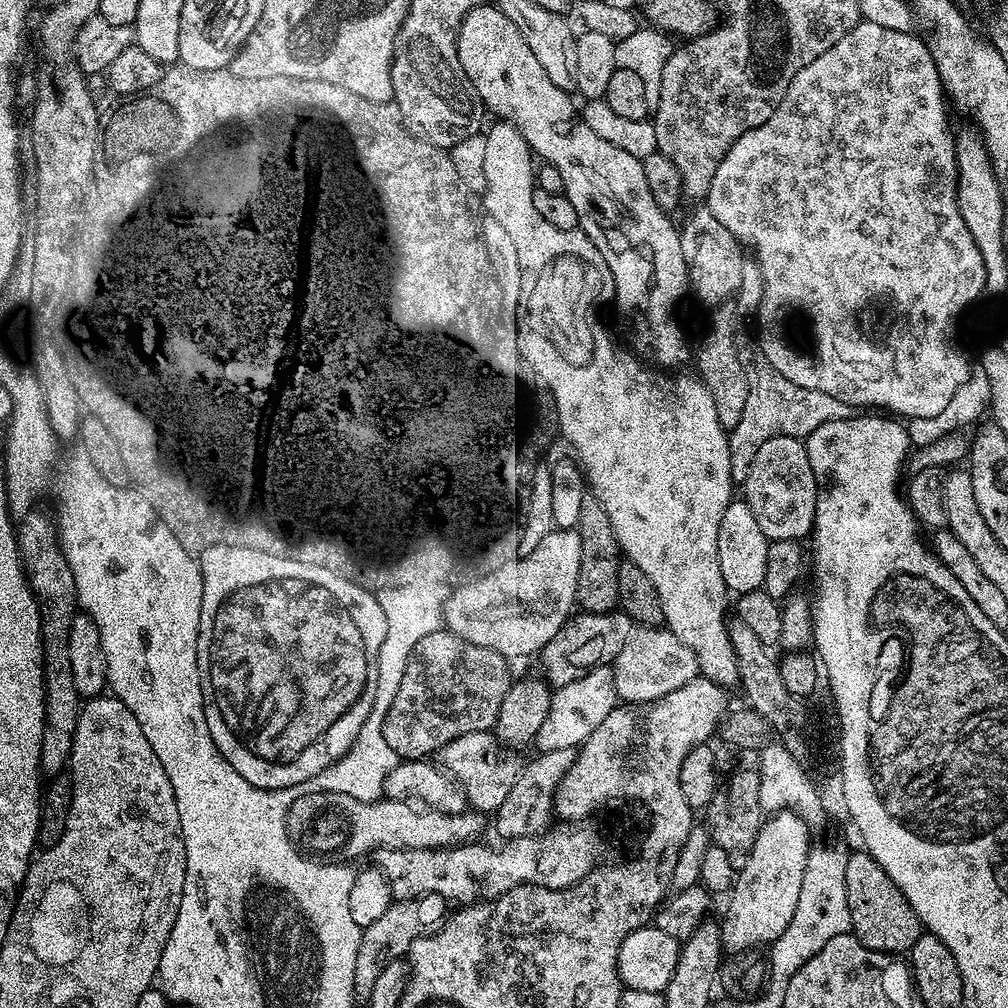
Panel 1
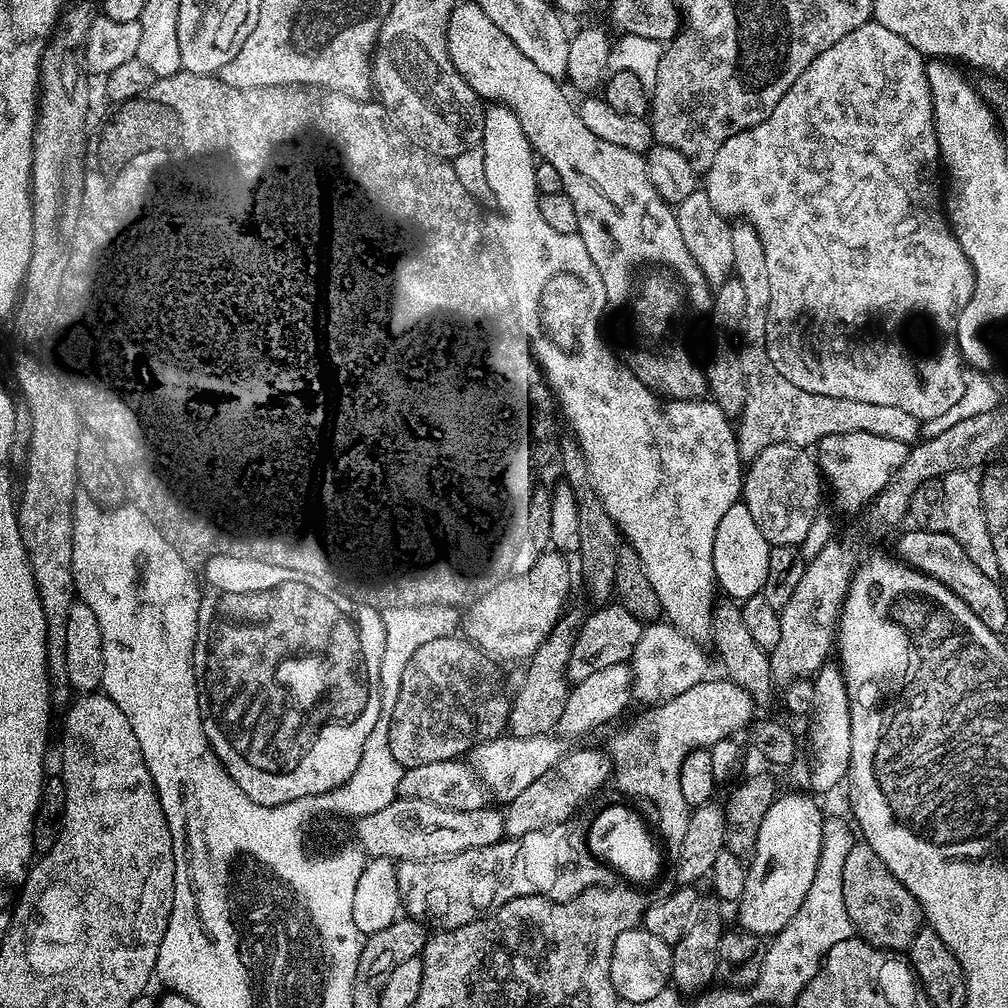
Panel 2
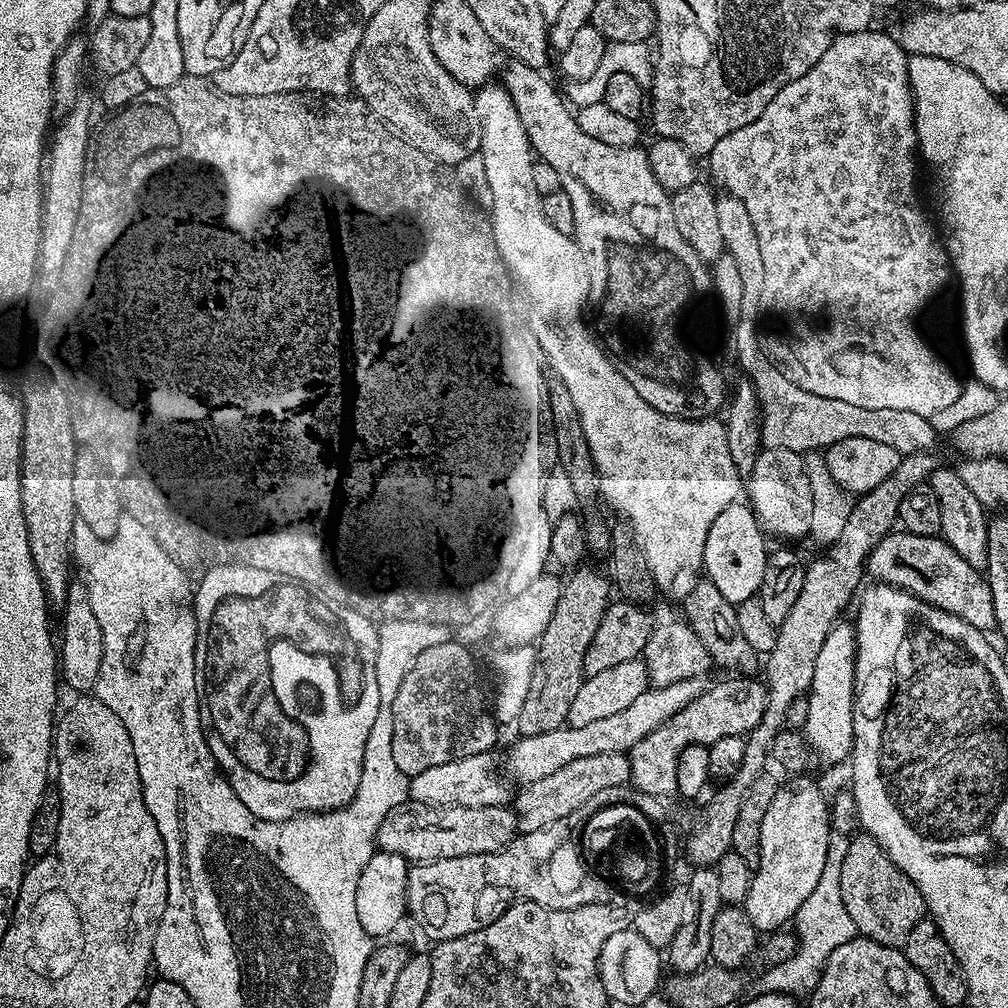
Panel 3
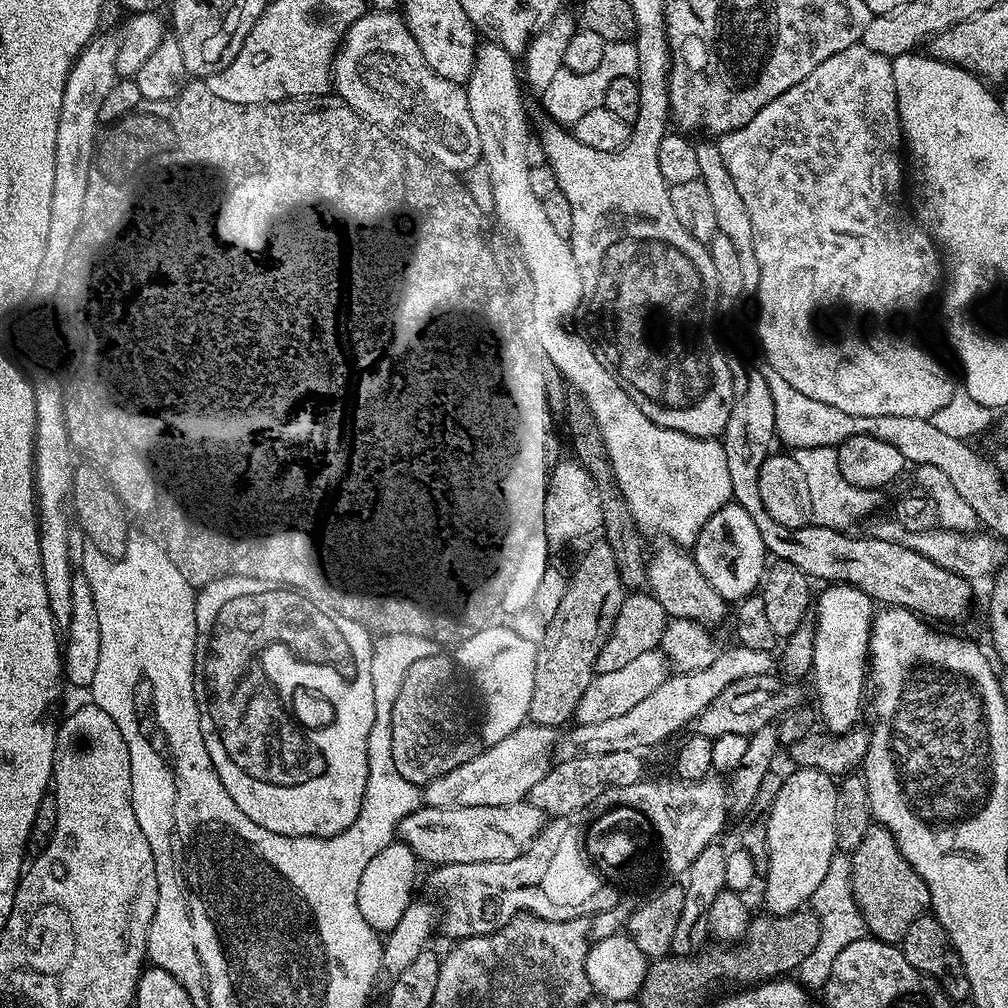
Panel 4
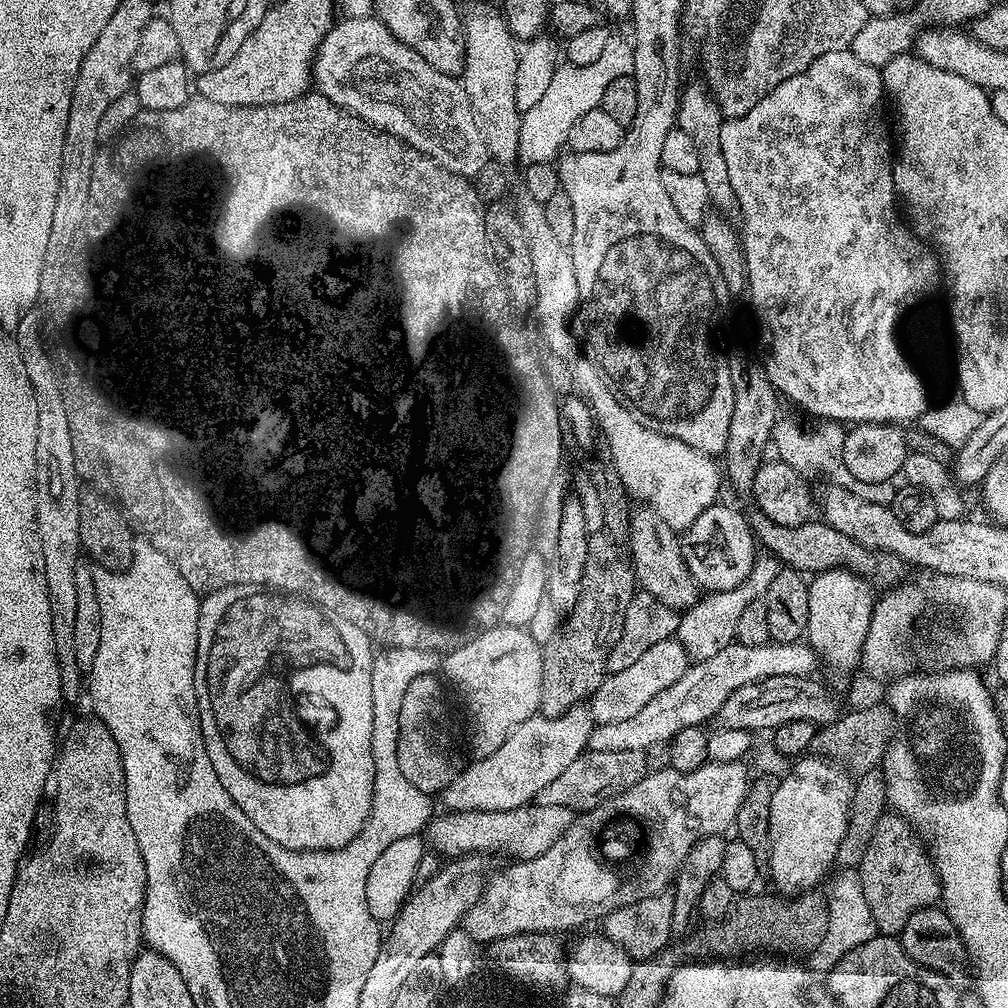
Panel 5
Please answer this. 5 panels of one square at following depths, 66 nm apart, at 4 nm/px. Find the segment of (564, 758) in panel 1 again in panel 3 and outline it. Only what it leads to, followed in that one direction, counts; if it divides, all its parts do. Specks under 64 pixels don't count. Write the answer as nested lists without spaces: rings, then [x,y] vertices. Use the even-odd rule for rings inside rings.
[[[622,752],[614,754],[593,754],[591,758],[574,758],[570,766],[562,766],[562,770],[554,770],[554,774],[546,774],[546,778],[538,778],[538,782],[523,785],[520,793],[515,793],[514,811],[521,833],[542,830],[559,819],[566,818],[582,803],[589,801],[595,793],[606,786],[624,786],[632,779],[630,762]]]

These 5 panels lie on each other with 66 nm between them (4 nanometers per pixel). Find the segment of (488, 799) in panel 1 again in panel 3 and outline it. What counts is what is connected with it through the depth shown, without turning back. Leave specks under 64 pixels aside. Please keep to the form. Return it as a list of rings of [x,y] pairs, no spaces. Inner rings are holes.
[[[698,676],[662,688],[650,686],[618,714],[589,722],[586,726],[565,726],[550,730],[547,734],[520,736],[508,752],[508,772],[517,780],[517,785],[523,786],[538,782],[538,778],[546,778],[546,774],[554,774],[554,770],[562,770],[562,766],[570,766],[574,758],[591,758],[593,754],[615,752],[627,754],[634,745],[642,742],[642,738],[646,738],[646,734],[650,734],[650,730],[658,730],[658,726],[674,718],[682,706],[690,706],[694,698],[703,694],[705,687],[705,681]]]

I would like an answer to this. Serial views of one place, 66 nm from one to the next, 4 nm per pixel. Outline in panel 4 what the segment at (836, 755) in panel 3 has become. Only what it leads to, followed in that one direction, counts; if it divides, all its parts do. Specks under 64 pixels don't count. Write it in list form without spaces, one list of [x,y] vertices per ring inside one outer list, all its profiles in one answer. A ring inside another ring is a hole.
[[[832,582],[827,585],[824,593],[817,595],[814,600],[814,614],[816,610],[816,624],[814,623],[814,662],[810,673],[810,680],[816,683],[816,700],[820,703],[818,716],[823,727],[829,733],[848,732],[861,723],[860,707],[865,707],[866,681],[870,667],[870,653],[868,638],[872,633],[872,618],[874,602],[861,588],[853,588],[851,584]]]

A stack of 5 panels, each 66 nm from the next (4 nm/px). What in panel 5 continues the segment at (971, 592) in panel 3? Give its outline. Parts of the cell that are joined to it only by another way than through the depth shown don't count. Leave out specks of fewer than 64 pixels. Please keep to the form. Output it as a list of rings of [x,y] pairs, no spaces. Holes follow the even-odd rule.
[[[748,502],[745,504],[748,505],[743,506],[742,513],[748,520],[755,539],[761,545],[764,543],[765,548],[763,549],[775,556],[781,565],[794,568],[801,574],[825,572],[831,568],[846,568],[848,571],[865,578],[872,578],[872,575],[877,572],[878,575],[892,580],[888,582],[899,581],[905,575],[905,573],[903,574],[904,568],[906,569],[905,561],[887,554],[877,555],[873,549],[846,538],[846,534],[834,530],[834,526],[823,523],[819,519],[812,518],[803,524],[787,528],[770,518],[766,518],[766,514],[762,514],[762,510],[756,507],[755,503]]]

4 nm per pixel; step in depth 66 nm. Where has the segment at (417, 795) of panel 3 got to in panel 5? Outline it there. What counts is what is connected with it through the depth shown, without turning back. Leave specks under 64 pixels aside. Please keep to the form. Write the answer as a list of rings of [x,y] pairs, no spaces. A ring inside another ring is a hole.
[[[579,704],[572,707],[562,716],[545,716],[537,714],[526,719],[519,724],[512,732],[508,733],[506,739],[498,750],[493,754],[481,756],[473,759],[473,764],[465,767],[446,786],[442,793],[445,809],[453,812],[460,811],[490,811],[501,812],[502,810],[512,810],[527,807],[535,801],[540,792],[554,782],[559,774],[566,770],[581,753],[588,748],[589,736],[592,733],[594,721],[591,712],[585,705]]]

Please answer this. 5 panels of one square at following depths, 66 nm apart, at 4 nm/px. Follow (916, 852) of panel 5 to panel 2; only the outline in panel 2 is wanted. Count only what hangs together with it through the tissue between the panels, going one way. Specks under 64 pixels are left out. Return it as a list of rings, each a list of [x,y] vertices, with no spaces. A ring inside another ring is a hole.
[[[863,842],[853,843],[850,854],[846,854],[846,862],[842,866],[842,899],[846,902],[846,914],[850,914],[855,935],[876,948],[895,953],[907,950],[925,923],[924,913],[914,894],[910,894],[910,890],[906,890],[906,886],[902,886],[902,882],[898,882],[894,874],[890,874],[886,862],[882,862],[882,858],[874,854],[871,846]]]

